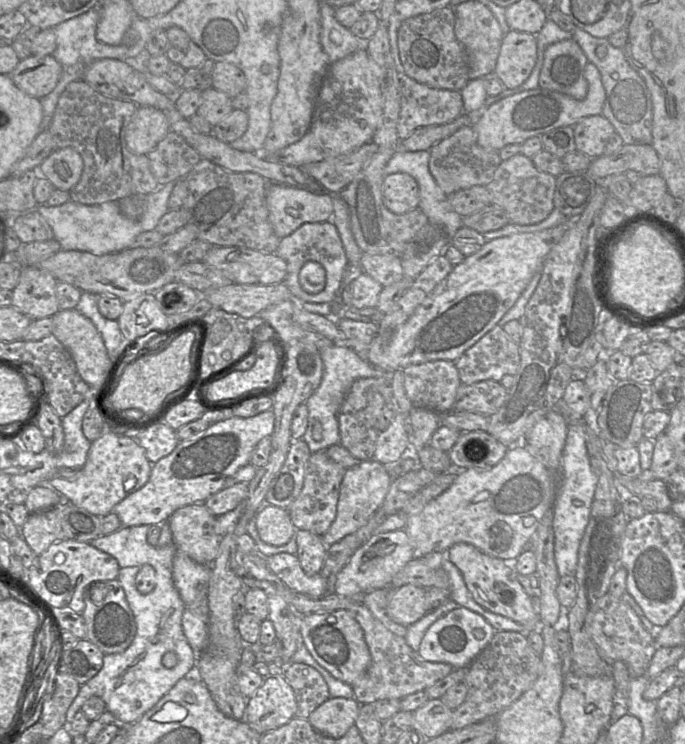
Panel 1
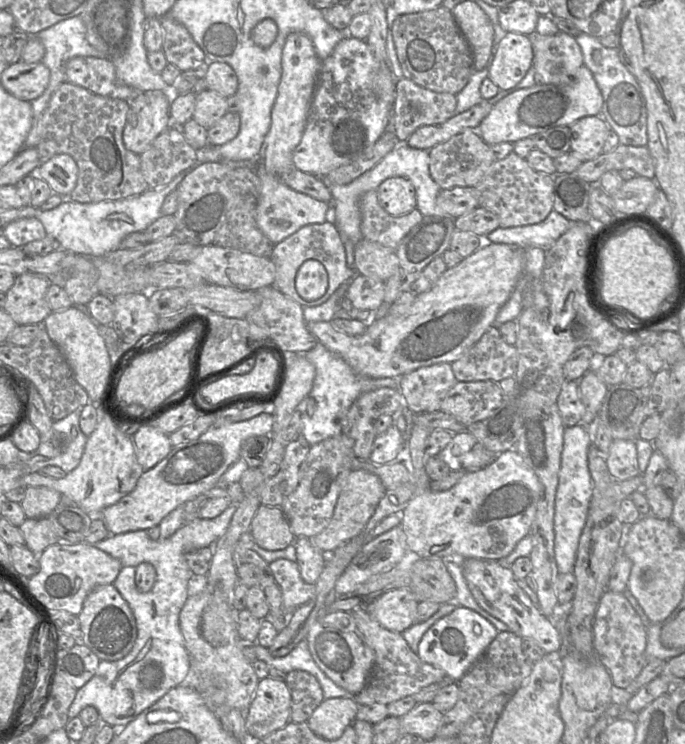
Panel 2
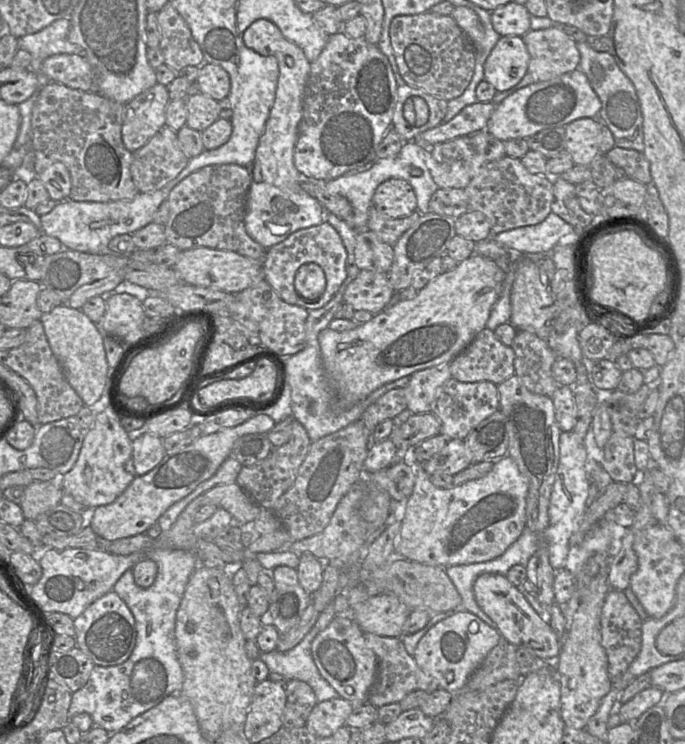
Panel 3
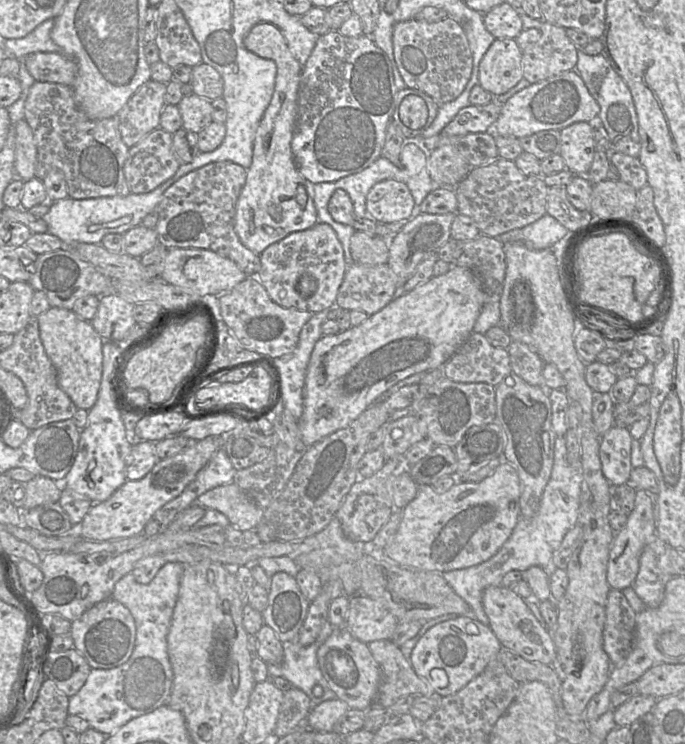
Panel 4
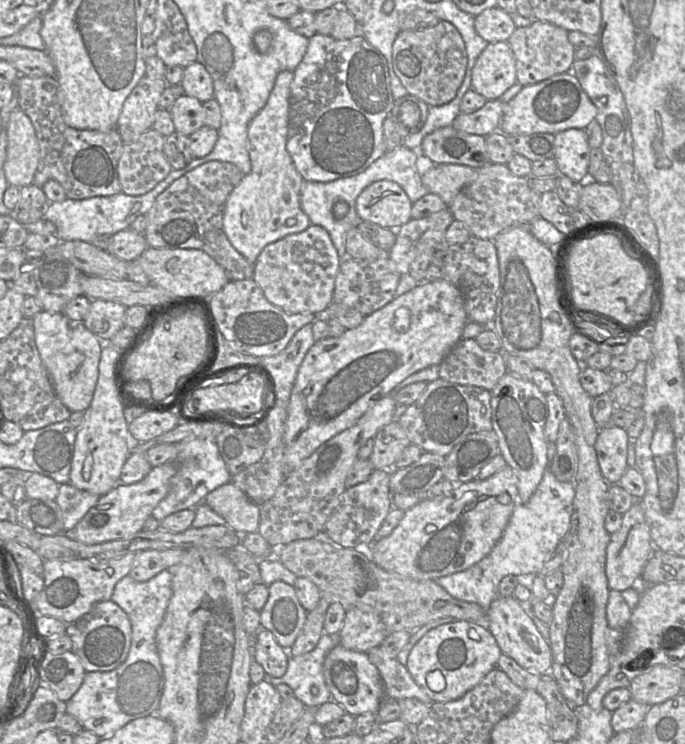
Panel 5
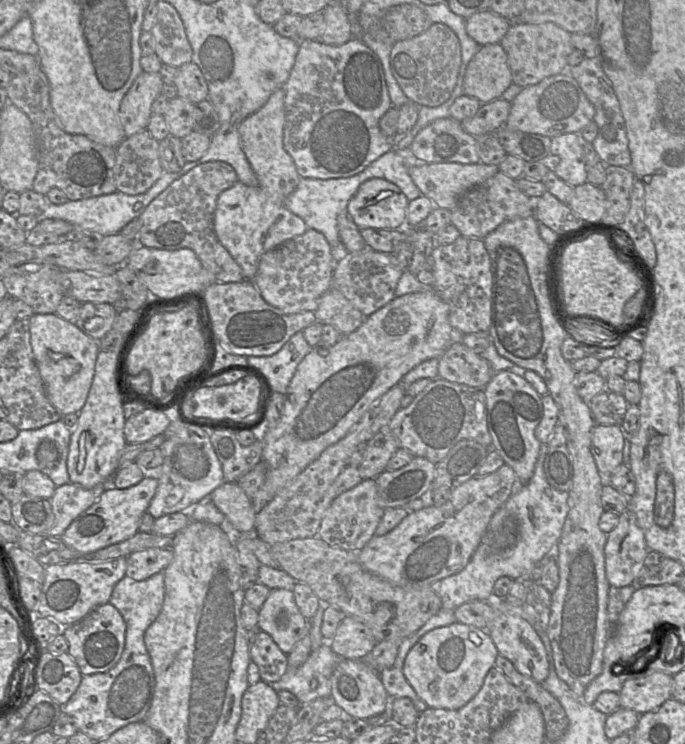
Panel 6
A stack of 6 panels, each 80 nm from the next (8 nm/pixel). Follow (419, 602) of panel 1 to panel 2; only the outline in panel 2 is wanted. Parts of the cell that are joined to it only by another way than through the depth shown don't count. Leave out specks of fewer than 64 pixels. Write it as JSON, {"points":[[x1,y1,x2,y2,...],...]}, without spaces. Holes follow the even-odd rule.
{"points":[[409,588,390,590,365,609,387,630,402,634,416,624,419,602]]}

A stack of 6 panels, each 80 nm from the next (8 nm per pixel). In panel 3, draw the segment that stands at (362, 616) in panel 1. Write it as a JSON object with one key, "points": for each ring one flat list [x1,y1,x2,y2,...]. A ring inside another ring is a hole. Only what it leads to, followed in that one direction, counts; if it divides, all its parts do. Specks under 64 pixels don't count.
{"points":[[364,633,364,637,378,657,378,675,368,694,368,703,379,708,387,704,399,703,409,693,416,690,424,690,431,694,440,688,438,681,425,673,416,663,414,656,406,651,400,637,383,637,371,633]]}

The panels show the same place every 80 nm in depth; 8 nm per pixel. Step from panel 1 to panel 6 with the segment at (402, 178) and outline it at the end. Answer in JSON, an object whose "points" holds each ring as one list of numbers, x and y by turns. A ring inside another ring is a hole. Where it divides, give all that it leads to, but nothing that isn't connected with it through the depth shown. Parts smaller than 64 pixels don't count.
{"points":[[373,178,362,183,347,205,347,213,360,229,400,229,406,226,409,200,393,183]]}

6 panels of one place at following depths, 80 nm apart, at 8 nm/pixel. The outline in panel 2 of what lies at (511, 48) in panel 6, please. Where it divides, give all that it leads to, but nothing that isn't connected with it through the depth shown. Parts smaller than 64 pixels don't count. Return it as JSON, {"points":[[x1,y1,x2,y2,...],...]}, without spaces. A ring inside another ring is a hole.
{"points":[[562,32,530,36,534,53,536,84,568,85,584,65,583,53,576,38]]}

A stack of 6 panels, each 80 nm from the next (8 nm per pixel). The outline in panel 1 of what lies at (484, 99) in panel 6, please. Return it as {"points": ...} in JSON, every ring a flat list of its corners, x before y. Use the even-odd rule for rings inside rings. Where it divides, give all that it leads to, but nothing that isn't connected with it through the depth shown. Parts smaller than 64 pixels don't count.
{"points":[[511,30,504,35,494,74,505,89,522,85,537,62,537,37]]}

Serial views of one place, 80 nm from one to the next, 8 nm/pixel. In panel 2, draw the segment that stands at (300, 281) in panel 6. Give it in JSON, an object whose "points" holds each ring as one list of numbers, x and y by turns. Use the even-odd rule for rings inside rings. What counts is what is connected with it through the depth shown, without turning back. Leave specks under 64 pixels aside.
{"points":[[332,221,322,224,309,224,301,227,294,234,274,245,270,259,275,265,276,274,273,286,285,296,303,307,315,307,326,302,330,296,346,281,350,281,354,272,347,267,346,251,340,232],[307,260,318,260,328,274,328,287,325,294,317,300,305,300,296,291,295,277,299,267]]}

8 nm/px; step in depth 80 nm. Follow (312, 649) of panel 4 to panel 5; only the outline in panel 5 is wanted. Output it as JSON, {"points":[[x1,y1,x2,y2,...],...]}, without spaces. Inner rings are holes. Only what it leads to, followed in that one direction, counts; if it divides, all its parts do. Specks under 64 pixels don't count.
{"points":[[323,633,316,647,312,651,301,656,289,657,287,670,282,677,274,678,266,675,264,680,270,682,275,687,281,683,287,684,293,689,295,697,298,698,306,707,317,708,327,701,332,701,332,694,325,682,323,664,327,654,338,643,338,634,337,636,332,636],[313,686,318,687,319,694,317,696,311,694,311,688]]}

